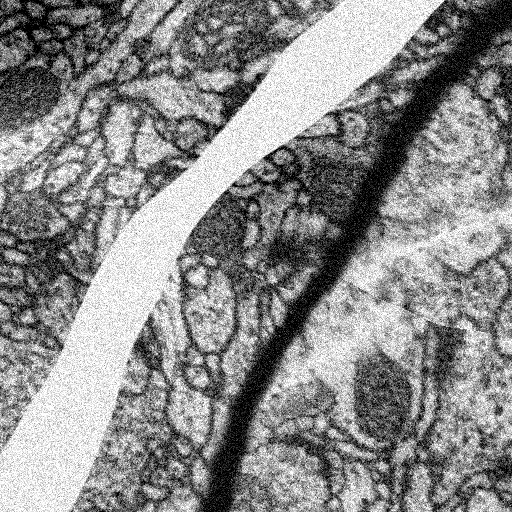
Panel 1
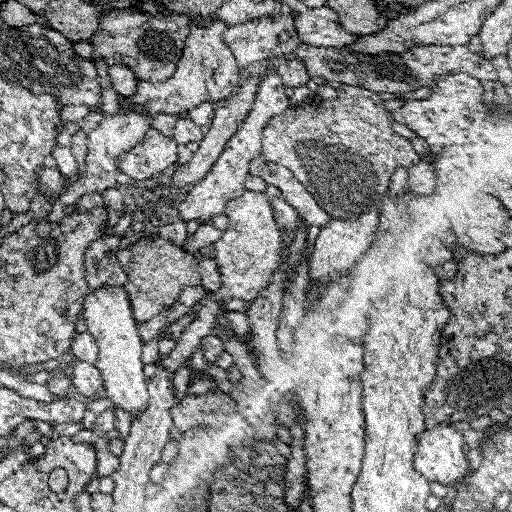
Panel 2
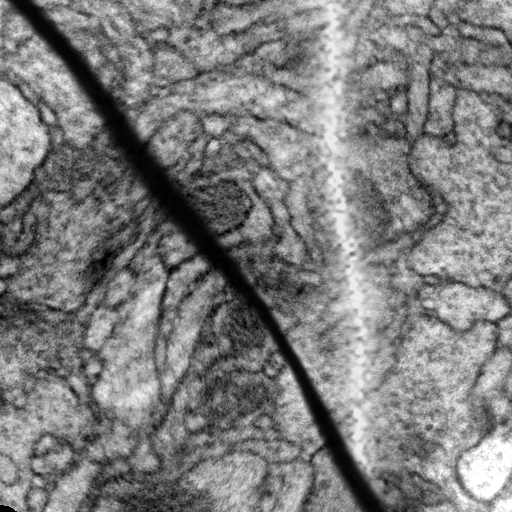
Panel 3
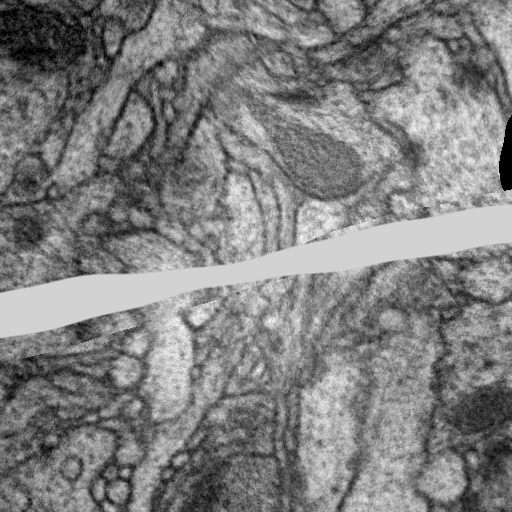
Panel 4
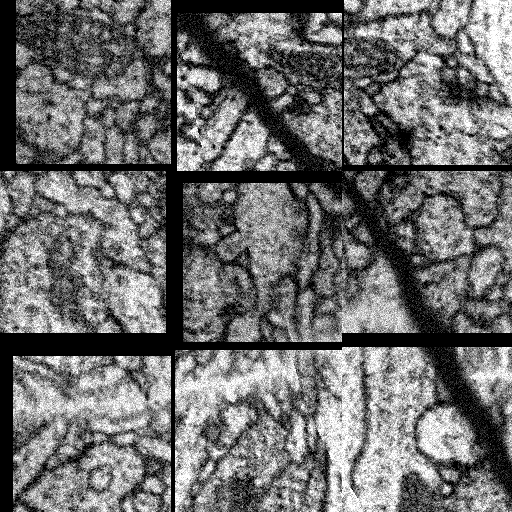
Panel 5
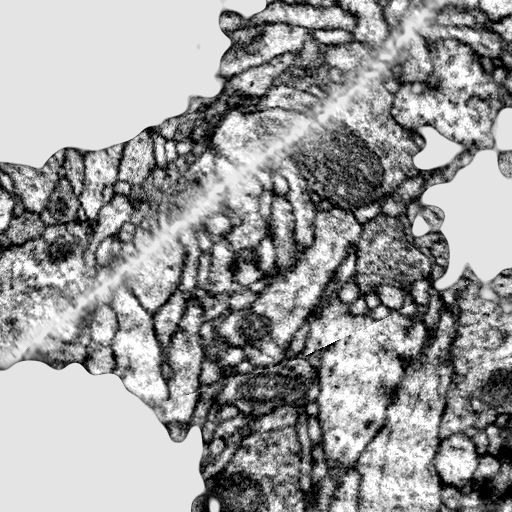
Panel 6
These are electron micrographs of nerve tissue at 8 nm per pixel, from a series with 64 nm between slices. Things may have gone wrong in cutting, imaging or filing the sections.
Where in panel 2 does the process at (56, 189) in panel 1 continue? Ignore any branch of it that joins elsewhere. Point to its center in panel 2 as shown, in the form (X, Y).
(66, 163)

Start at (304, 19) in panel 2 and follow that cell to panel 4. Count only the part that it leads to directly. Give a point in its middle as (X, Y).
(311, 36)

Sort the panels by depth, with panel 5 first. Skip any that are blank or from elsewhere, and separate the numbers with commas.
5, 2, 4, 6, 3, 1

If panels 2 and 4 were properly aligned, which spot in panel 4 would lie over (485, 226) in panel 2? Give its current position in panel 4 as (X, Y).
(495, 279)

